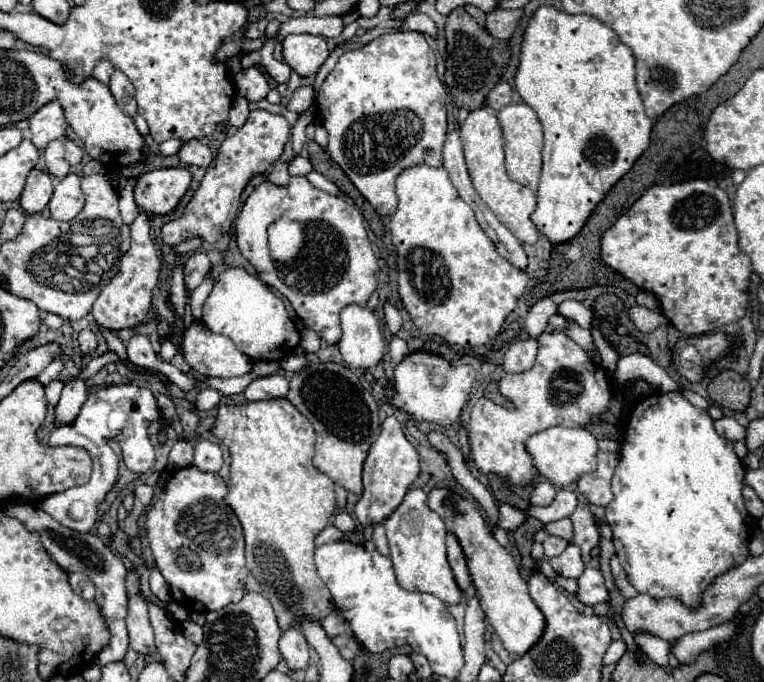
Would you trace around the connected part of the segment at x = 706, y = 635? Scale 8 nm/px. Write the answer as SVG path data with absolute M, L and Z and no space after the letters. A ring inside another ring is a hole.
M730 620L730 622L718 624L714 628L708 628L704 632L684 634L670 646L670 654L674 654L680 664L692 664L696 660L696 656L700 656L708 648L728 642L736 634L736 630L738 630L738 622Z

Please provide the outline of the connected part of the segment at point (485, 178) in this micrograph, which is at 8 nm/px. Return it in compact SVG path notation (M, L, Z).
M480 108L468 114L464 126L460 128L460 140L464 146L464 158L468 166L470 180L478 192L478 196L486 202L486 206L496 214L496 218L524 244L536 244L538 230L530 220L530 214L536 210L536 196L528 186L516 184L508 178L504 168L504 138L498 124L496 114L488 112L488 108Z

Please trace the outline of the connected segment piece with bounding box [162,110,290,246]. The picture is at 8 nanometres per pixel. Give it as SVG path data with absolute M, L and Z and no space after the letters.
M252 110L246 124L238 132L226 138L216 154L214 166L204 174L196 194L186 204L184 214L178 220L170 220L162 226L162 242L176 246L186 238L200 238L204 242L218 242L226 234L236 218L238 202L244 186L254 174L268 172L274 162L280 158L284 144L290 138L290 124L284 116L272 114L268 110Z

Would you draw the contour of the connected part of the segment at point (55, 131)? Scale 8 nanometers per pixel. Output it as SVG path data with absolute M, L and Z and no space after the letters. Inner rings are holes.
M48 102L30 118L28 134L38 148L44 148L54 138L62 138L66 134L66 128L68 124L66 124L62 106L58 102Z

